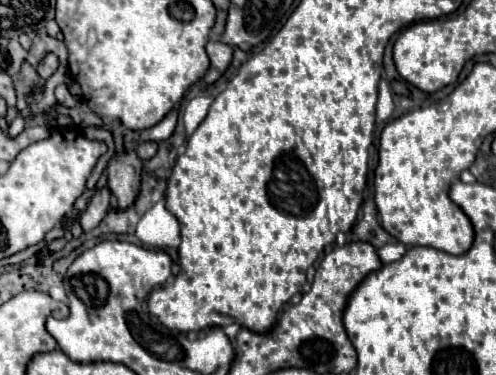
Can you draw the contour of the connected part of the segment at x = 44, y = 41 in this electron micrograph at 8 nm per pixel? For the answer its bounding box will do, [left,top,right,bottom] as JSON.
[26,32,68,68]

